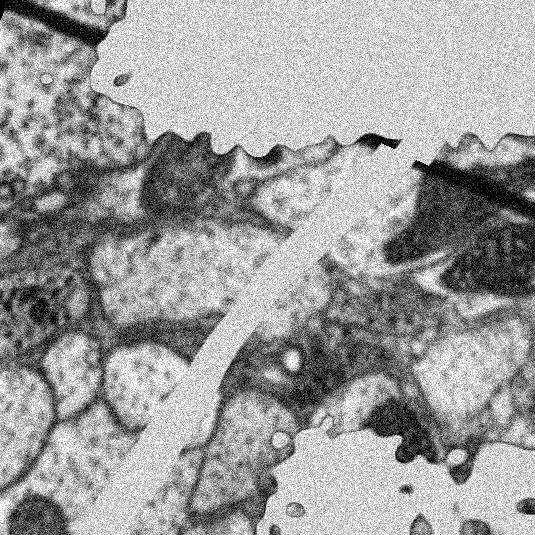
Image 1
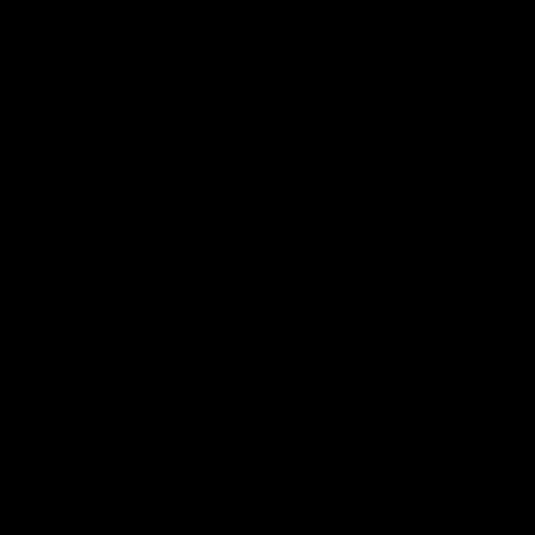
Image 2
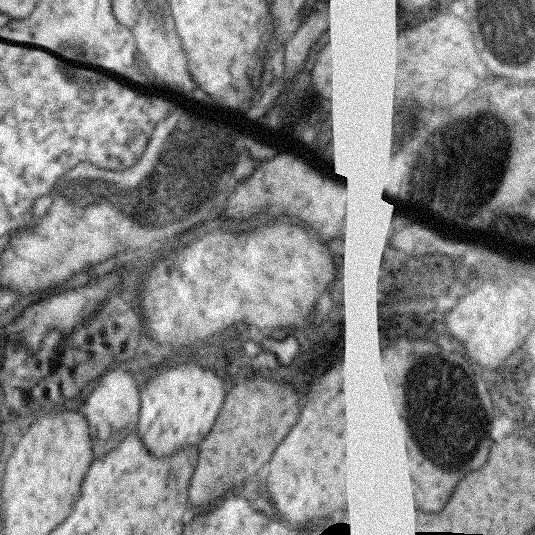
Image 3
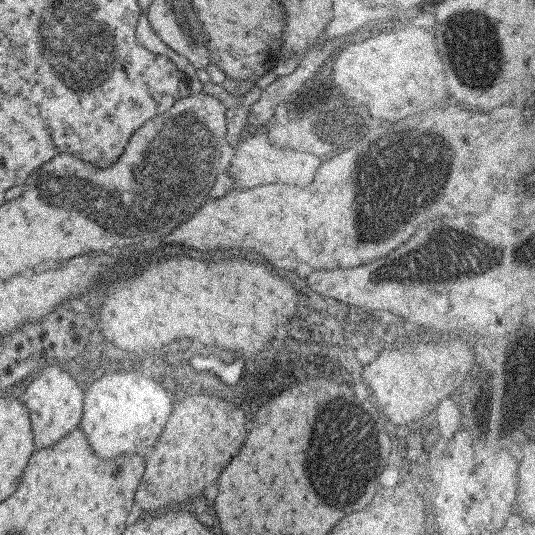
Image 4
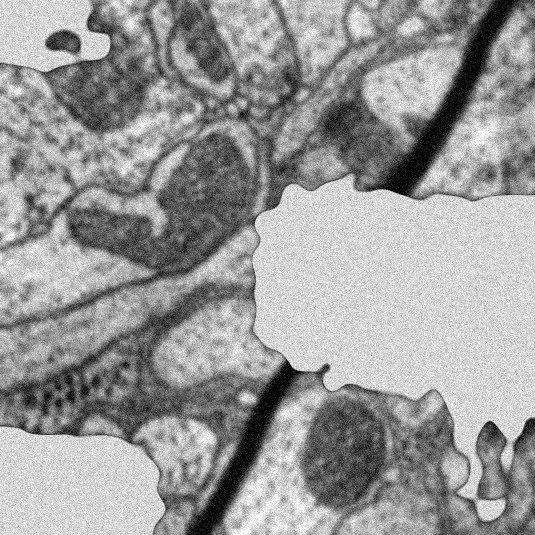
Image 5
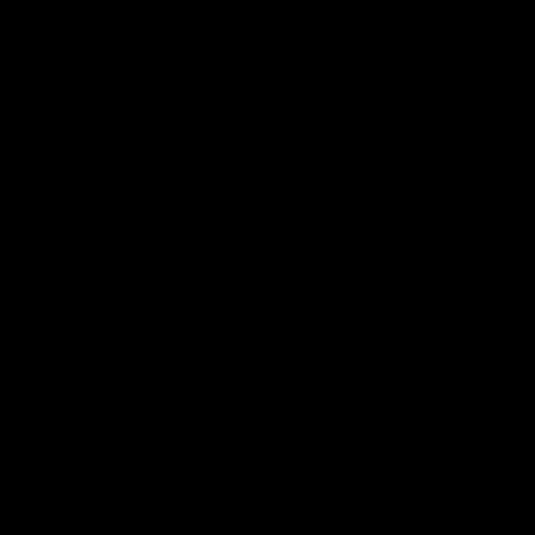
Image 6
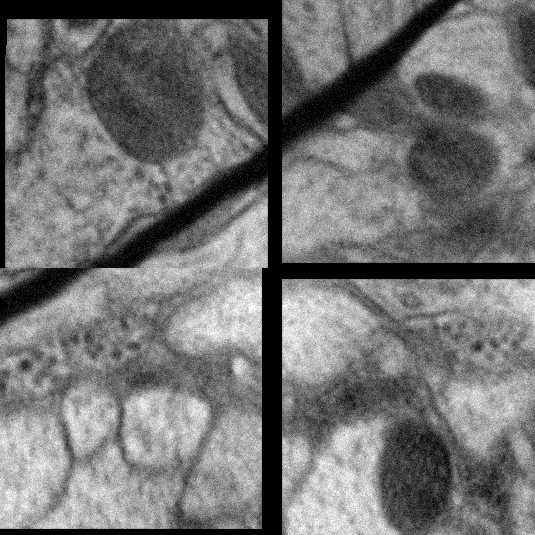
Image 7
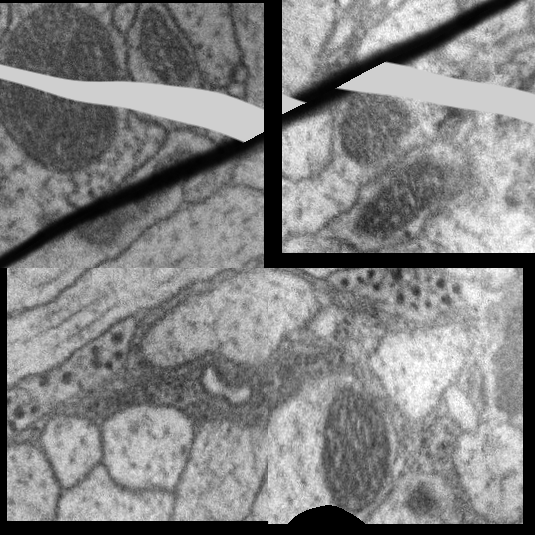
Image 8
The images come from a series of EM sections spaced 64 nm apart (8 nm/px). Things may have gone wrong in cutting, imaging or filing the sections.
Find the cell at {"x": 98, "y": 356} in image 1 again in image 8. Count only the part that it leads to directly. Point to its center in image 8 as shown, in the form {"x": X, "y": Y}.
{"x": 72, "y": 445}

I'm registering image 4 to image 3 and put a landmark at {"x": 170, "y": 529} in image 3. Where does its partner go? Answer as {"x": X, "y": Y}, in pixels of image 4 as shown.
{"x": 109, "y": 523}

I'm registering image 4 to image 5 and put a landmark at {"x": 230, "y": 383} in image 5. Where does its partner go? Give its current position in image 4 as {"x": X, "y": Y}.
{"x": 189, "y": 352}

